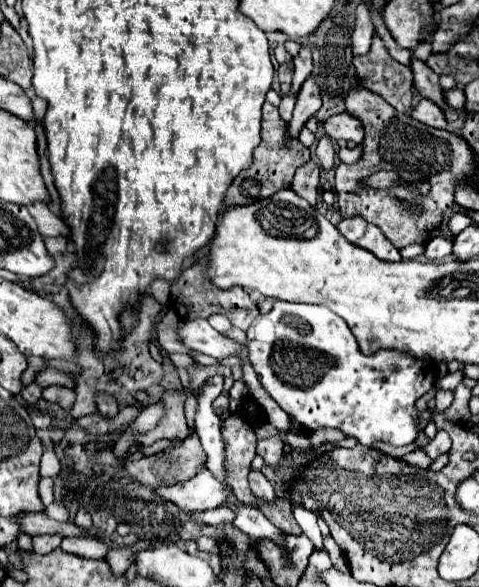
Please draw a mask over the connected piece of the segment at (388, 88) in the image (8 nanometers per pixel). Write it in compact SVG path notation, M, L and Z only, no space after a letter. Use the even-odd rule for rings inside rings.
M373 35L371 49L365 55L353 57L357 69L357 79L369 91L381 95L397 111L405 113L411 107L411 89L413 89L413 71L397 63L389 53L385 43Z

